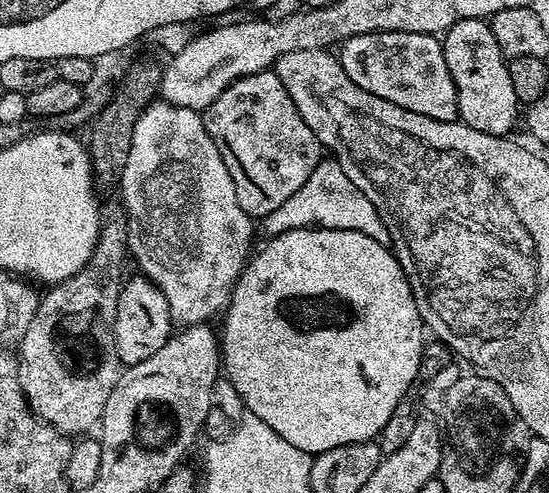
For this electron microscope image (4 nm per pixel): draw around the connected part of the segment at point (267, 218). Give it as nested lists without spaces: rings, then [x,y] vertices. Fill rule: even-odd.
[[[331,157],[321,158],[320,164],[310,173],[306,185],[289,197],[283,205],[278,205],[274,213],[263,216],[265,236],[281,235],[290,229],[299,227],[325,227],[326,229],[350,229],[358,233],[366,233],[366,237],[374,237],[374,241],[390,244],[390,233],[386,225],[382,225],[382,217],[378,217],[378,209],[366,201],[366,193],[346,177],[342,165]]]

